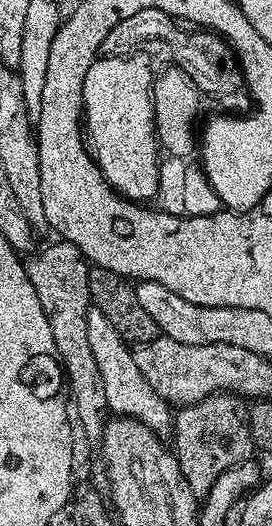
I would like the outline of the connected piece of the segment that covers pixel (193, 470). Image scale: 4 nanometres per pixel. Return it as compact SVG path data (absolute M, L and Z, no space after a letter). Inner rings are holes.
M215 392L194 404L176 409L171 420L171 448L187 478L187 486L198 498L204 498L224 471L250 459L255 445L249 433L247 404L231 392Z

